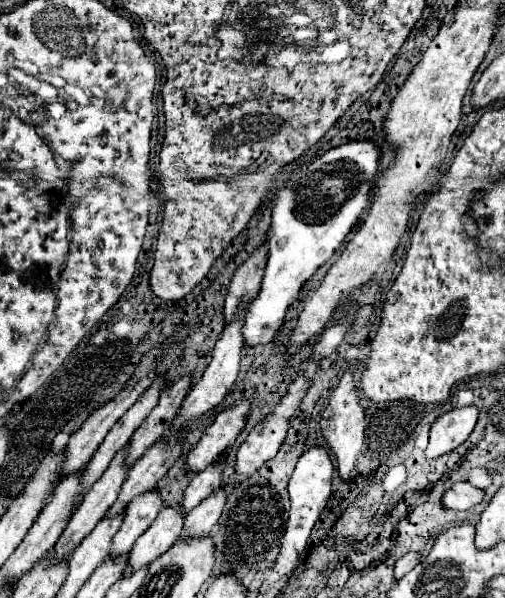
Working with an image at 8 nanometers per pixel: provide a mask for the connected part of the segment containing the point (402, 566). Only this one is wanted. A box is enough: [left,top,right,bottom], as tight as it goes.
[395,553,421,579]

